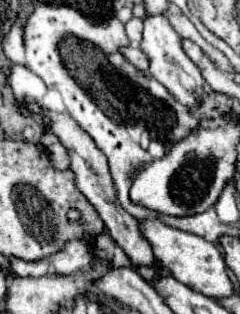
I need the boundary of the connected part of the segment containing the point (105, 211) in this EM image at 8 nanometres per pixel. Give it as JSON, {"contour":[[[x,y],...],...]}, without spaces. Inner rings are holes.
{"contour":[[[45,110],[45,114],[49,114],[49,118],[53,118],[53,126],[49,126],[47,132],[59,136],[61,144],[67,148],[69,158],[71,158],[71,166],[69,168],[75,172],[77,188],[95,206],[95,210],[99,212],[101,220],[105,222],[105,228],[111,234],[111,238],[123,248],[123,252],[129,256],[129,260],[135,266],[153,266],[153,268],[159,270],[161,266],[159,266],[157,258],[153,256],[151,244],[143,238],[143,234],[139,230],[139,222],[131,214],[121,210],[121,206],[119,206],[119,202],[115,198],[115,190],[113,190],[113,180],[111,180],[111,174],[109,174],[107,158],[101,154],[101,150],[97,150],[97,146],[93,146],[93,140],[79,128],[79,124],[69,114],[57,114],[57,112],[49,112],[49,110]]]}

